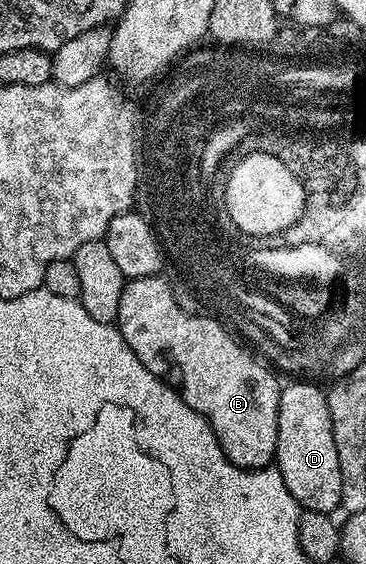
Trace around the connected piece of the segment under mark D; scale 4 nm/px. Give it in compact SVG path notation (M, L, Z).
M291 382L279 392L279 419L277 420L277 448L274 465L285 484L288 495L297 500L304 511L330 515L341 507L341 467L337 462L336 445L333 436L337 433L331 423L331 409L327 403L326 393L318 390L311 382Z

